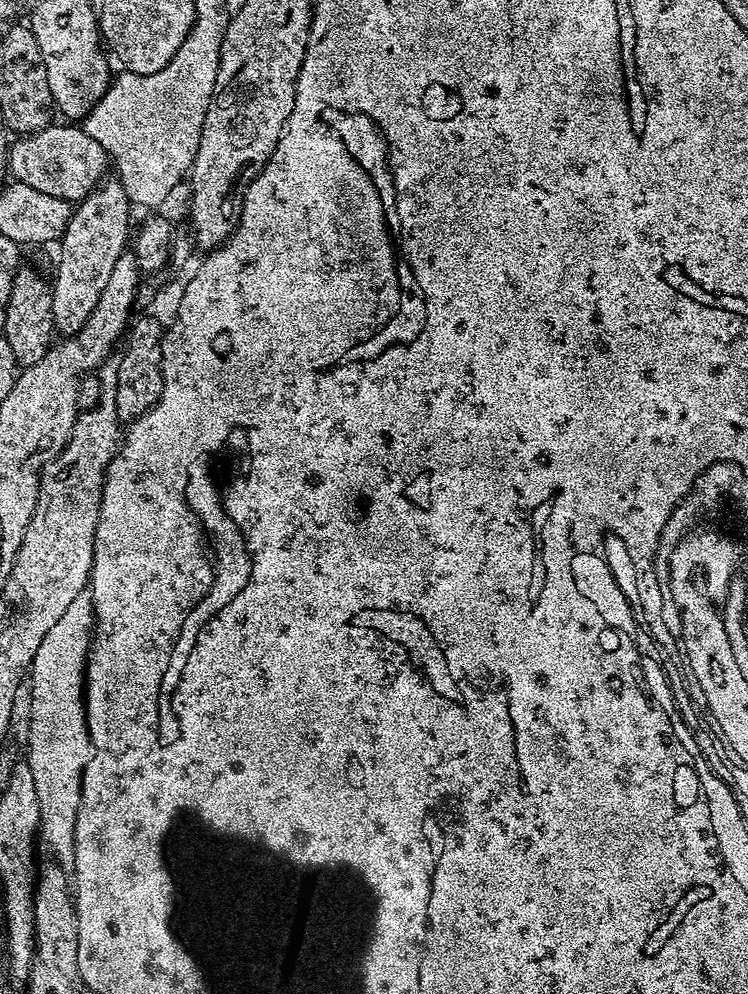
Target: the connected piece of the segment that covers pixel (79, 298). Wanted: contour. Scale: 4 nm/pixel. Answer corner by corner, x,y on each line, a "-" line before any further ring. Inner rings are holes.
116,178
105,179
75,205
70,222
58,241
60,261
56,264
56,280
51,281
54,328
61,337
67,338
82,330
86,318
94,314
94,306
98,306
98,298
102,298
102,289
110,282
114,262
118,262
130,244
128,210
126,190

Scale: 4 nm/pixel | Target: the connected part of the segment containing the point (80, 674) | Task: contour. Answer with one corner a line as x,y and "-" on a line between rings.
87,591
78,594
70,607
54,622
54,627
42,638
42,646
32,659
30,684
32,680
32,705
28,708
28,756
26,763
34,774
34,788
38,790
40,807
39,835
52,847
55,863
65,870
76,867
75,862
75,826
78,822
80,803
82,802
82,778
84,768
92,757
92,739
88,733
88,716
84,712
86,699
86,665
88,650
94,635
94,617
92,597

